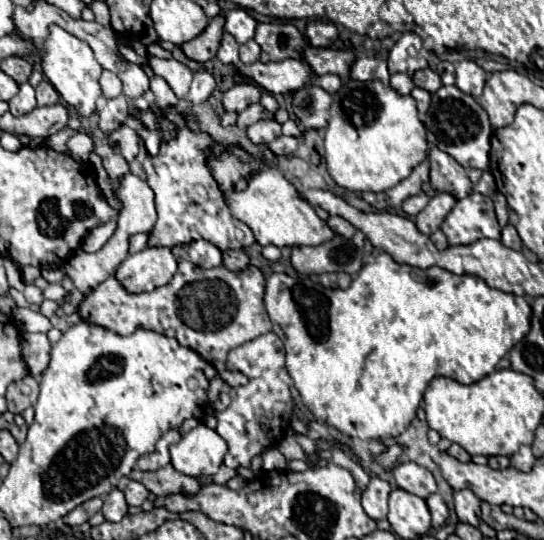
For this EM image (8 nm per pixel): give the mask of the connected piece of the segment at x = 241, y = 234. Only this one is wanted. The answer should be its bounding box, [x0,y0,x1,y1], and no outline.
[143,127,255,251]

